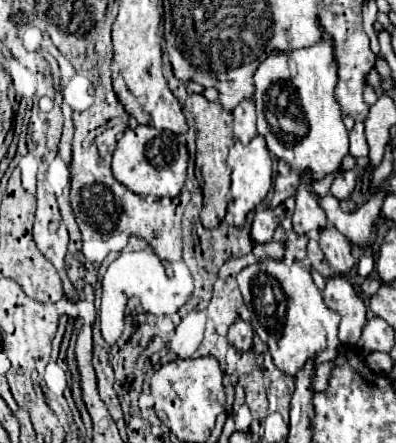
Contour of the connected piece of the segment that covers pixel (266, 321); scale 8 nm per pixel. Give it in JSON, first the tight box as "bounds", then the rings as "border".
{"bounds":[237,258,339,376],"border":[[[273,258],[255,262],[237,274],[237,282],[243,302],[253,312],[253,328],[269,346],[279,370],[295,376],[307,358],[315,356],[317,364],[337,358],[339,316],[325,306],[311,272],[299,260],[293,260],[291,264]]]}

